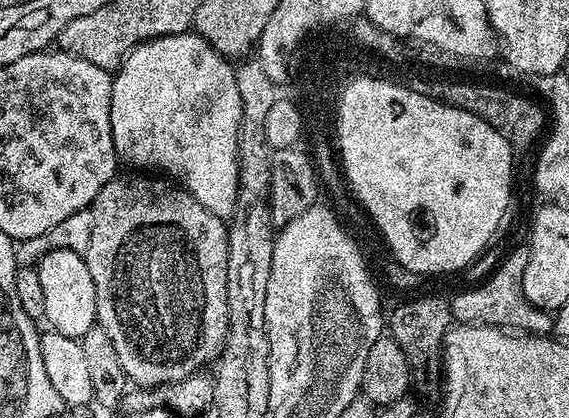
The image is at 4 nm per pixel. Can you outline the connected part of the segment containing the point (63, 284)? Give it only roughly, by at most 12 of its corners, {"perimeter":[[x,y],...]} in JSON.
{"perimeter":[[86,257],[39,259],[46,325],[82,340],[97,324]]}

